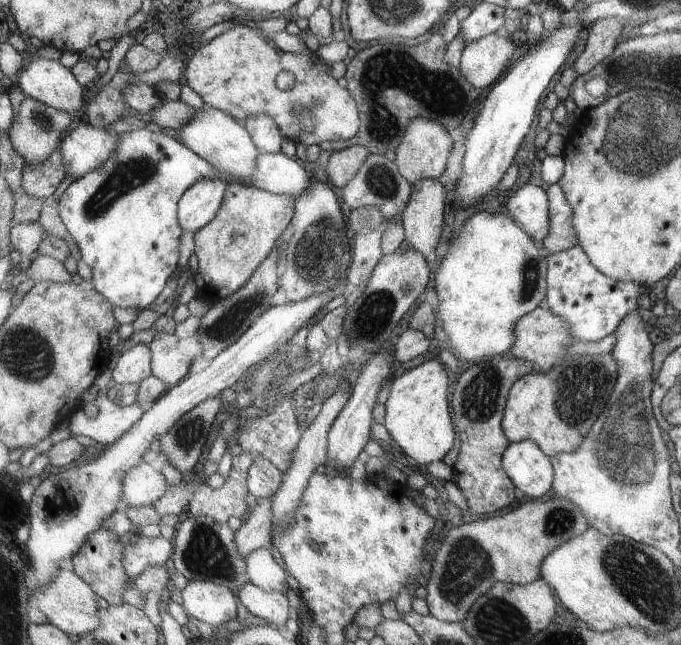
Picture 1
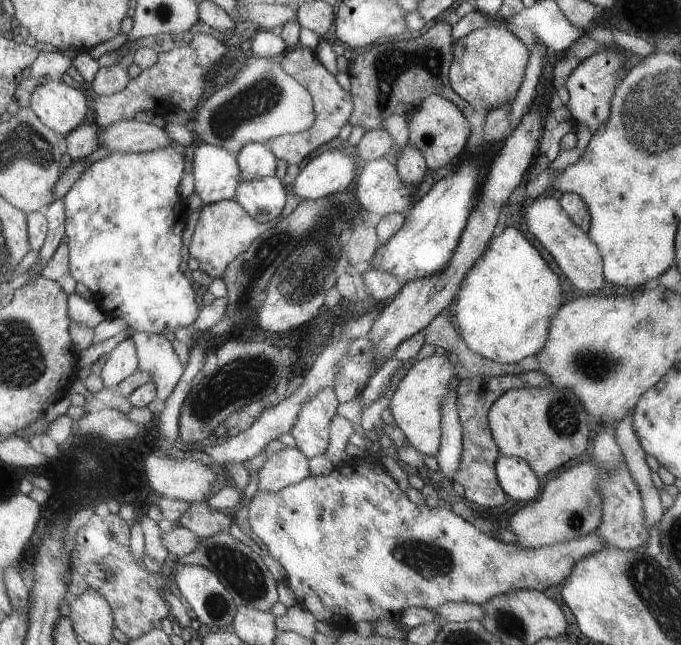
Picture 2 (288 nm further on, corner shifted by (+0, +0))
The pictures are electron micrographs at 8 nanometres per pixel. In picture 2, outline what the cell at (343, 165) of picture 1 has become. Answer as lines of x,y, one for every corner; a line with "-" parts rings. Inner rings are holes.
383,128
381,130
367,130
361,136
361,140
359,140
357,148
355,148
357,150
357,160
353,160
353,162
355,162
357,174
353,176
353,182
357,180
357,176
365,168
365,164
369,164
373,160
379,160
385,154
389,154
391,146
393,146
393,140
391,140
391,136

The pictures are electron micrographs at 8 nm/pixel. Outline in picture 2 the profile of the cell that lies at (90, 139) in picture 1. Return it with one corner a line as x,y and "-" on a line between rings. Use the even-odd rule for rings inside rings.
119,120
111,126
99,128
101,148
113,154
145,154
159,148
167,148
175,142
165,128
157,124
143,124
137,120

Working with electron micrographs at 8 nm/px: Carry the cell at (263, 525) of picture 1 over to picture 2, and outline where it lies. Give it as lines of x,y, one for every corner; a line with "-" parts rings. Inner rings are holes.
281,448
279,452
271,454
265,462
263,470
259,470
259,490
267,492
279,492
287,486
297,486
299,482
307,480
311,476
311,464
309,456
305,456
299,448

